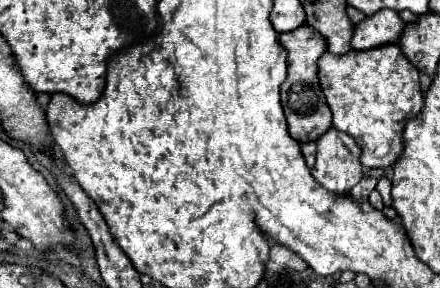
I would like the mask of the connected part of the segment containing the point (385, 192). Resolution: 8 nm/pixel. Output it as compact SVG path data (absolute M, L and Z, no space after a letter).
M384 176L384 178L380 178L378 180L378 186L376 186L376 190L380 190L380 194L382 194L382 199L385 206L391 205L391 181Z

